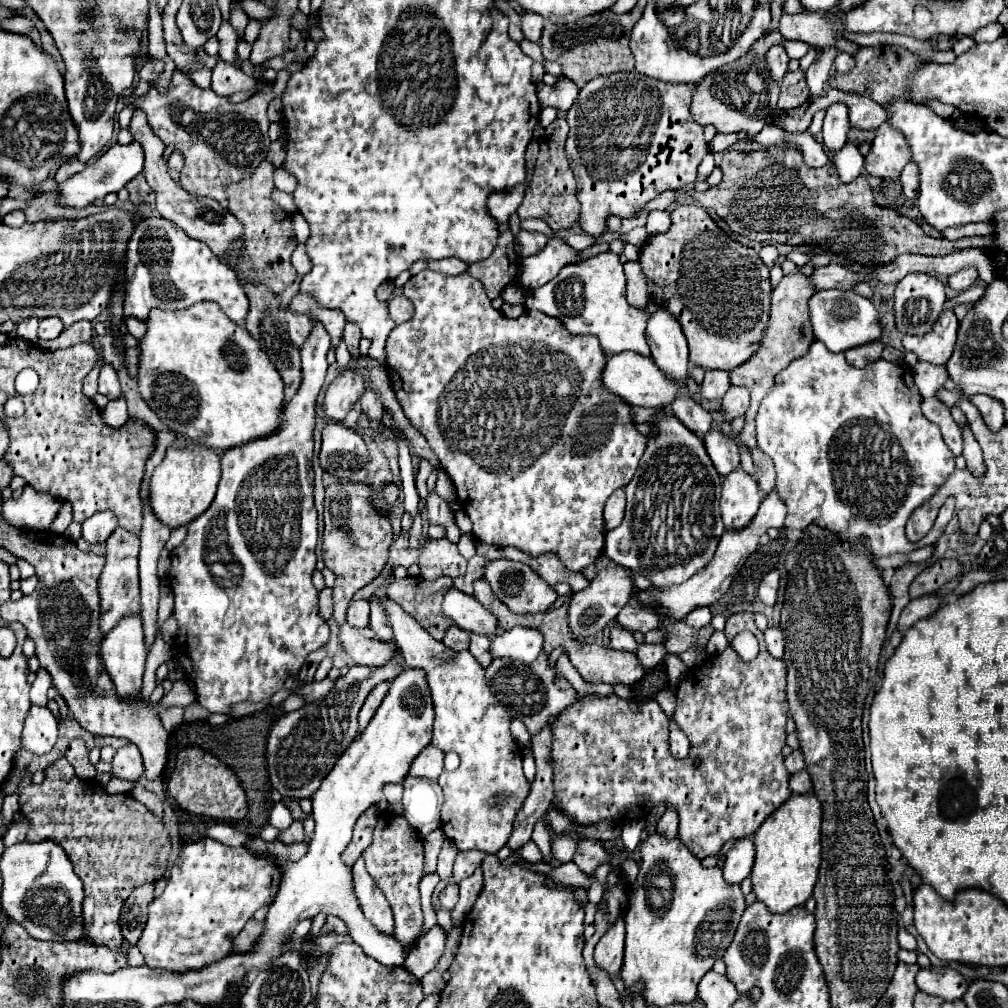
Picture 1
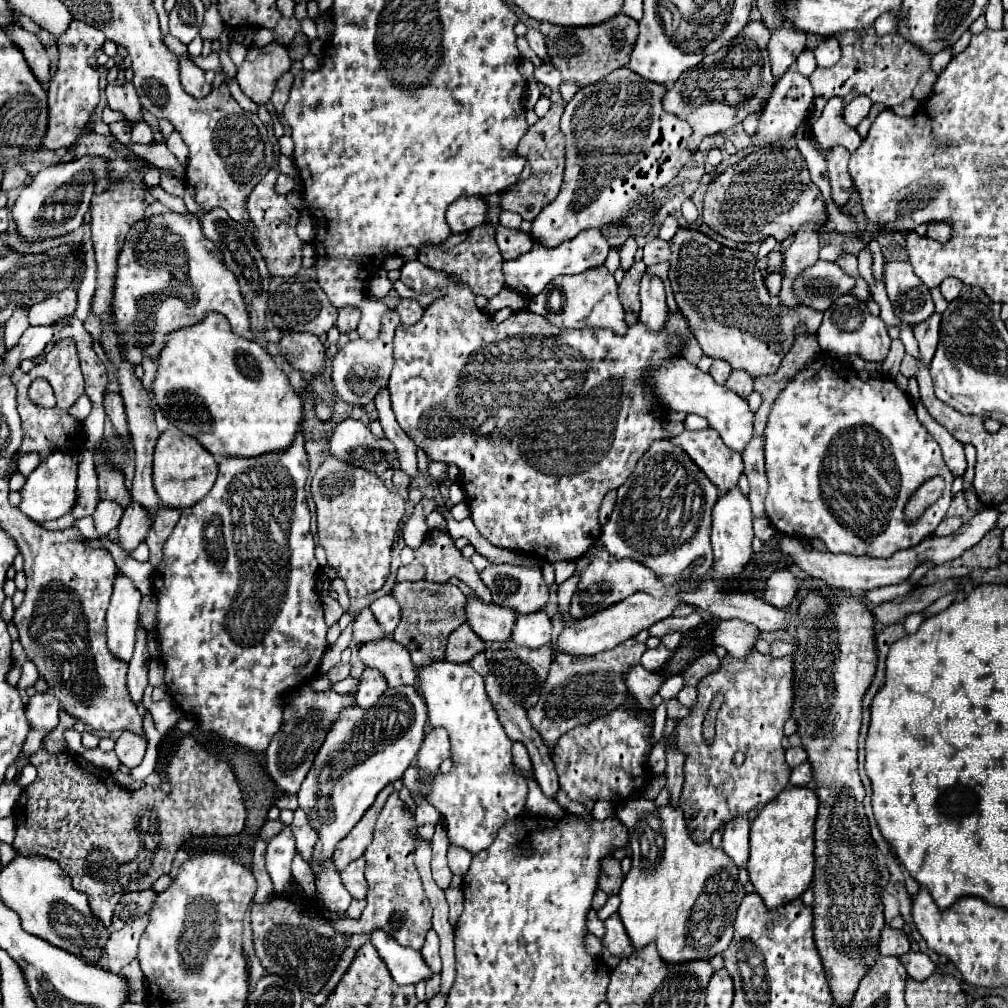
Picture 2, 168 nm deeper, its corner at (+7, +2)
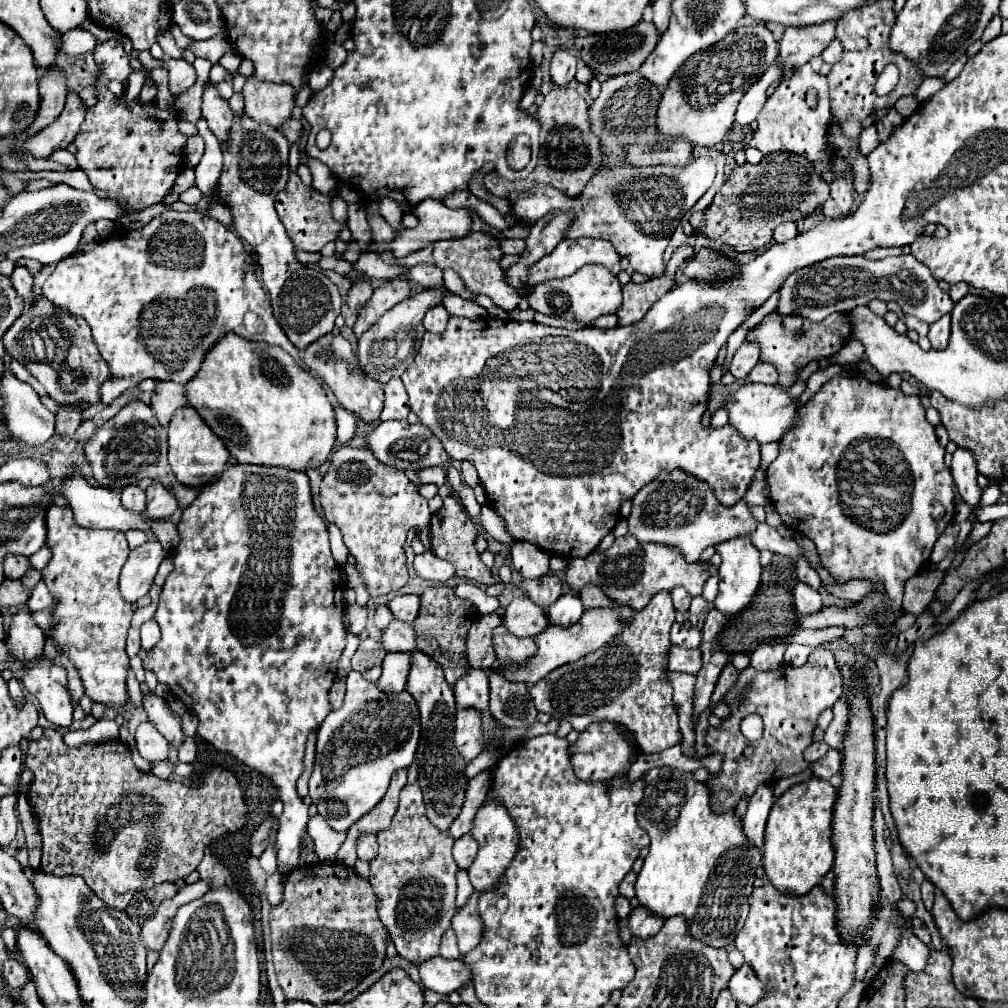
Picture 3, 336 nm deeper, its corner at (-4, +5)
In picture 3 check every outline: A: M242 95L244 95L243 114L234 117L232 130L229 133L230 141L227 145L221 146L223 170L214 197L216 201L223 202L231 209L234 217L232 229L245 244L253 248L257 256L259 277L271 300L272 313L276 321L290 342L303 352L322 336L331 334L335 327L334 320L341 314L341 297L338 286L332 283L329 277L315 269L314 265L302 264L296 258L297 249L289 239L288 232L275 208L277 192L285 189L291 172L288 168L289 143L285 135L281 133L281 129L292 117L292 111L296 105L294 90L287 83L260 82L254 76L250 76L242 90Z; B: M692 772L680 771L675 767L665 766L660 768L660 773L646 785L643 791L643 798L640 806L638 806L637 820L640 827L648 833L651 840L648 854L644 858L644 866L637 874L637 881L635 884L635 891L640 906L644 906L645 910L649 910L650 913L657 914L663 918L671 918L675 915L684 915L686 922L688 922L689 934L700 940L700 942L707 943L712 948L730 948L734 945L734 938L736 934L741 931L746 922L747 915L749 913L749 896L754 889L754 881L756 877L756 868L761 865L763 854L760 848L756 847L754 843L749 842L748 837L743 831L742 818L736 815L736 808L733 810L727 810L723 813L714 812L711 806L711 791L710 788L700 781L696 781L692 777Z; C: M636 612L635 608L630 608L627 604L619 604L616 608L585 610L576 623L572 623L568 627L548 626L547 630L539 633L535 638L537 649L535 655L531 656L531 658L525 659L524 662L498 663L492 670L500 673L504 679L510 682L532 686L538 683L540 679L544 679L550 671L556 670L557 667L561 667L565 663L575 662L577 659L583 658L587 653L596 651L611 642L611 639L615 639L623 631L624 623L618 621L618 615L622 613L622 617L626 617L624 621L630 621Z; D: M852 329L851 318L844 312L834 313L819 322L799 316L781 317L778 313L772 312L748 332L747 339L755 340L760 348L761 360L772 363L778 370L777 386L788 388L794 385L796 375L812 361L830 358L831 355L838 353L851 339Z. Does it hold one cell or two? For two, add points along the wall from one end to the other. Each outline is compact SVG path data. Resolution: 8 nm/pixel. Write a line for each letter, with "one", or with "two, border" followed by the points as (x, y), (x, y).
A: two, border (243, 114), (246, 113), (257, 122), (266, 122), (280, 131)
B: one
C: one
D: one

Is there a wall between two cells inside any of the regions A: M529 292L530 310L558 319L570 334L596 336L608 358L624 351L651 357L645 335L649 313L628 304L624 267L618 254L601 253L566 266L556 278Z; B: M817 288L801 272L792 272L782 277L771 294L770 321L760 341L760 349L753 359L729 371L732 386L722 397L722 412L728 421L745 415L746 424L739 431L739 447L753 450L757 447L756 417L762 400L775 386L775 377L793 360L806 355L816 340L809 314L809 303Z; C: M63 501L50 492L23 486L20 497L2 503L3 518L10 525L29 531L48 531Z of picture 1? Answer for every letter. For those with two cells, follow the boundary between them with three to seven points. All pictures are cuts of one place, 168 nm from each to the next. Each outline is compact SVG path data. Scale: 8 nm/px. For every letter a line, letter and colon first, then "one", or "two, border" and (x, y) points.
A: one
B: two, border (732, 386), (743, 386), (749, 392), (750, 403), (745, 414)
C: one

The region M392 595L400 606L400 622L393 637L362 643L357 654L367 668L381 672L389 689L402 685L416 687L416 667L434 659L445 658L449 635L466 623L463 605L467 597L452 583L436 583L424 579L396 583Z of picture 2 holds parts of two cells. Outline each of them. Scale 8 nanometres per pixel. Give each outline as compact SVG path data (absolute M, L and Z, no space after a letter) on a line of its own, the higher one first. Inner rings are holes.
M421 579L396 583L392 595L400 606L400 622L392 639L405 646L414 667L445 658L449 635L466 623L463 605L467 597L463 591L449 582L436 583Z
M392 637L362 643L357 654L367 668L381 672L389 689L402 685L417 686L416 667L408 650Z

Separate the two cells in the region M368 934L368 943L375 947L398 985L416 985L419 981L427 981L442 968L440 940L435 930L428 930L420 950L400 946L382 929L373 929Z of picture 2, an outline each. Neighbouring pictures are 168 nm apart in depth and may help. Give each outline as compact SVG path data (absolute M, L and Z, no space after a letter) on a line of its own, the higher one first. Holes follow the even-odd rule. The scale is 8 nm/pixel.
M373 929L368 934L368 943L375 947L398 985L416 985L434 976L434 972L425 965L420 950L400 946L382 929Z
M428 930L423 947L420 948L421 957L424 958L425 965L434 973L439 973L442 968L440 958L440 940L435 930Z

